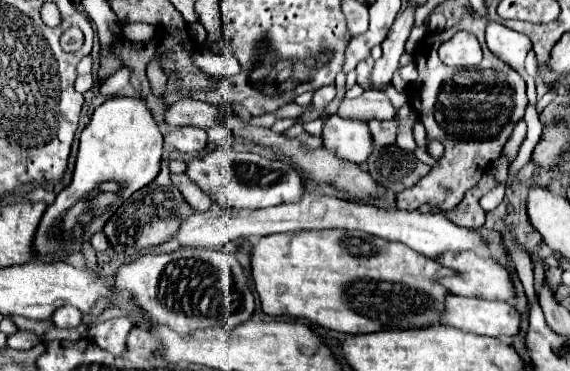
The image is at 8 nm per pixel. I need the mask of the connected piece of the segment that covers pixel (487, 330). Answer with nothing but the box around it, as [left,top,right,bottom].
[440,293,520,337]

